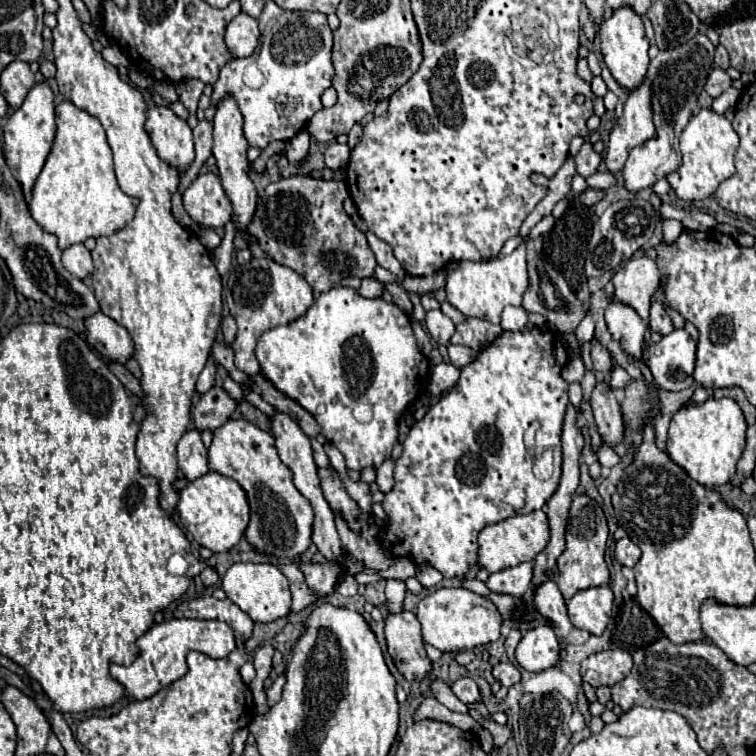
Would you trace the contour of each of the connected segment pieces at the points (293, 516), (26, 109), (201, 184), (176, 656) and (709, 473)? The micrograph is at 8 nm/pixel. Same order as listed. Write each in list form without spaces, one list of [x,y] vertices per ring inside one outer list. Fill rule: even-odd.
[[[230,419],[214,431],[212,445],[208,449],[210,471],[232,477],[248,493],[250,501],[250,525],[246,539],[260,553],[274,557],[294,559],[302,555],[312,543],[312,509],[292,483],[290,469],[280,461],[274,449],[274,437],[246,419]]]
[[[48,81],[36,83],[28,95],[26,101],[22,103],[22,107],[18,107],[12,117],[8,119],[6,127],[4,127],[4,147],[6,147],[6,163],[10,167],[10,171],[14,173],[14,177],[18,179],[18,183],[22,185],[22,193],[26,203],[32,201],[32,189],[34,183],[42,171],[42,165],[50,153],[52,141],[54,141],[54,133],[56,133],[56,125],[54,125],[54,91],[48,85]]]
[[[214,173],[198,175],[182,193],[186,213],[202,227],[224,227],[232,219],[232,203]]]
[[[170,619],[166,623],[152,625],[142,635],[142,649],[132,665],[128,665],[128,667],[110,665],[110,673],[124,687],[124,693],[128,699],[142,701],[186,675],[186,653],[190,649],[198,649],[196,645],[202,645],[200,651],[204,651],[204,655],[210,655],[214,659],[226,657],[236,647],[232,629],[222,621]]]
[[[708,399],[698,407],[680,409],[672,417],[666,443],[670,459],[694,481],[706,485],[706,489],[724,485],[732,479],[746,445],[746,421],[742,409],[732,399]]]

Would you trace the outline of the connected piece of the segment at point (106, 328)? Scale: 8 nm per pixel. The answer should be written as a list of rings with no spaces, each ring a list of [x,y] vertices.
[[[98,313],[86,319],[88,343],[106,359],[118,361],[126,365],[134,357],[134,341],[130,341],[130,333],[114,319],[104,313]]]

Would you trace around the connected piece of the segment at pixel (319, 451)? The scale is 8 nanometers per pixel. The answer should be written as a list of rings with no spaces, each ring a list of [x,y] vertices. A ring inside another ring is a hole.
[[[312,441],[312,451],[314,451],[314,461],[316,461],[318,467],[334,469],[332,463],[330,463],[330,459],[328,459],[328,455],[326,455],[326,451],[324,451],[324,447],[318,441]]]

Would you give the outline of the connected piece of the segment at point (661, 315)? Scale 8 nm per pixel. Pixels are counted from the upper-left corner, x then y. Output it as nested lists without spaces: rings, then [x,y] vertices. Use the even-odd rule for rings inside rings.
[[[654,301],[652,307],[650,307],[650,329],[660,333],[660,335],[666,335],[666,333],[674,331],[674,325],[672,325],[670,317],[666,315],[662,303],[658,303],[658,301]]]

